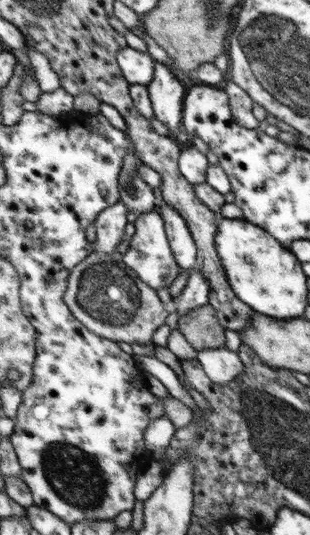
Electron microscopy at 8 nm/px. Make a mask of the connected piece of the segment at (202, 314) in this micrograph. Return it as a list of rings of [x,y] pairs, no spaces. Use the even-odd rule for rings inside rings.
[[[210,303],[190,309],[188,313],[180,316],[177,329],[197,351],[224,346],[224,328],[216,309]]]

